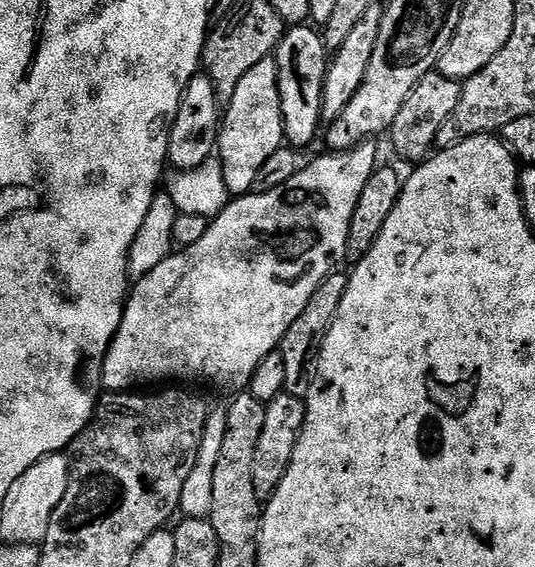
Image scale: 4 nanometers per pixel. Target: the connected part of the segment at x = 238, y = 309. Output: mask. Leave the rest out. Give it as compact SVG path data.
M367 141L350 151L325 153L326 155L312 160L311 163L309 160L303 166L302 171L296 173L296 177L292 177L292 181L284 181L284 185L271 191L243 195L228 202L217 216L209 220L210 228L191 247L186 247L183 251L175 250L164 261L160 261L160 265L156 265L156 269L152 269L152 273L137 280L129 288L126 308L122 311L120 329L115 333L113 341L110 342L110 348L102 362L101 386L110 393L130 393L141 388L138 387L141 383L162 385L165 384L162 383L165 379L187 379L190 383L211 383L212 386L219 387L222 391L230 391L229 393L245 392L252 381L252 373L256 373L256 365L260 365L260 361L264 361L264 357L268 357L268 353L281 348L284 333L288 333L288 325L292 325L292 321L296 321L296 317L300 317L300 313L304 313L304 305L308 305L312 293L316 293L316 289L320 289L322 282L337 268L334 266L345 260L348 229L352 225L352 213L356 213L356 201L360 201L360 192L363 191L368 177L372 177L372 173L380 163L378 147L374 143L377 142Z

